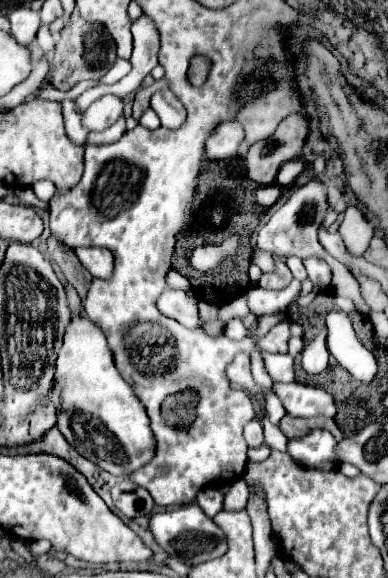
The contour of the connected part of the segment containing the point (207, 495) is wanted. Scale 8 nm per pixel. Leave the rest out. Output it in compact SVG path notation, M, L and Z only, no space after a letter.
M207 486L197 494L197 504L201 506L201 510L207 512L209 518L213 518L217 512L223 510L223 494L219 490Z

